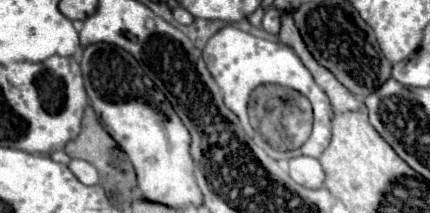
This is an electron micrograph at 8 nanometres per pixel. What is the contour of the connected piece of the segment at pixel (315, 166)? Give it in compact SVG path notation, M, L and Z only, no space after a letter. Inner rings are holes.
M296 156L290 160L290 176L300 186L320 188L324 182L324 170L320 162L312 156Z

